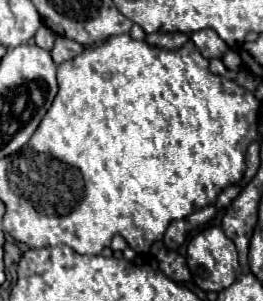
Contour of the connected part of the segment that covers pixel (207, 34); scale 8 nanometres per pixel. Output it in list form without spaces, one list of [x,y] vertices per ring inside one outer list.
[[[201,29],[197,33],[191,35],[193,43],[197,45],[197,49],[201,51],[201,55],[205,59],[215,59],[227,53],[227,43],[223,39],[219,39],[217,33],[213,33],[213,29]]]

